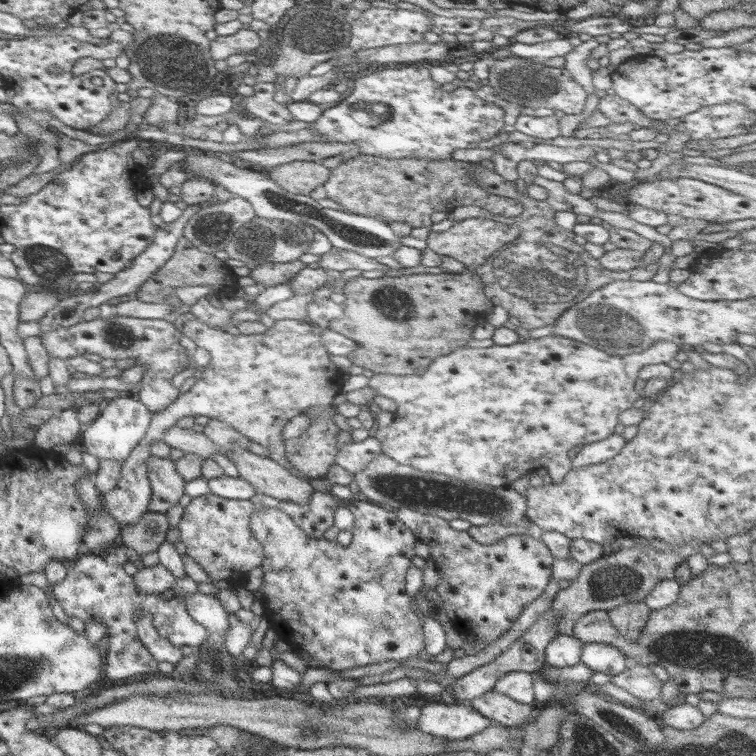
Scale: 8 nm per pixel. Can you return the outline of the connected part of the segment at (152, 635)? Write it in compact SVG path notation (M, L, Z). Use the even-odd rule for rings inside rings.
M141 613L140 618L134 621L136 636L140 644L153 656L157 662L168 662L175 665L182 658L179 647L171 645L165 638L160 638L154 627L149 613Z

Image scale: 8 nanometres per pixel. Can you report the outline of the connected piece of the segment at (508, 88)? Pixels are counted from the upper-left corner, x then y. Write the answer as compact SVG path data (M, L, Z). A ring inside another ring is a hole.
M507 54L497 56L495 64L488 68L489 86L505 102L513 102L520 108L550 108L562 114L579 114L588 109L586 91L581 88L564 68L542 65L540 61L517 59Z

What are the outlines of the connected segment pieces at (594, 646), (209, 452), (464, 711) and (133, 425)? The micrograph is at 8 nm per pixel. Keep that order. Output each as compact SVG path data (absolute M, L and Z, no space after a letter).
M583 643L579 661L589 671L611 675L611 677L620 674L629 665L614 646L600 643Z
M177 425L165 430L162 442L183 453L197 454L202 459L211 459L213 454L219 453L219 448L216 448L202 433Z
M448 700L447 704L427 704L420 708L416 724L425 734L460 741L481 732L491 722L470 707L457 706Z
M133 394L121 395L108 400L101 405L101 410L95 420L81 434L82 444L86 452L96 459L122 462L145 435L151 415L145 405Z

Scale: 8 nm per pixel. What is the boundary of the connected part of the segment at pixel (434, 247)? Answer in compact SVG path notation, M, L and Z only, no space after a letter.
M471 217L456 222L445 232L432 232L427 236L426 248L441 256L451 256L463 264L465 270L472 272L479 264L485 262L487 256L499 250L501 246L507 245L513 238L521 233L521 230L502 219L485 219L482 217Z

